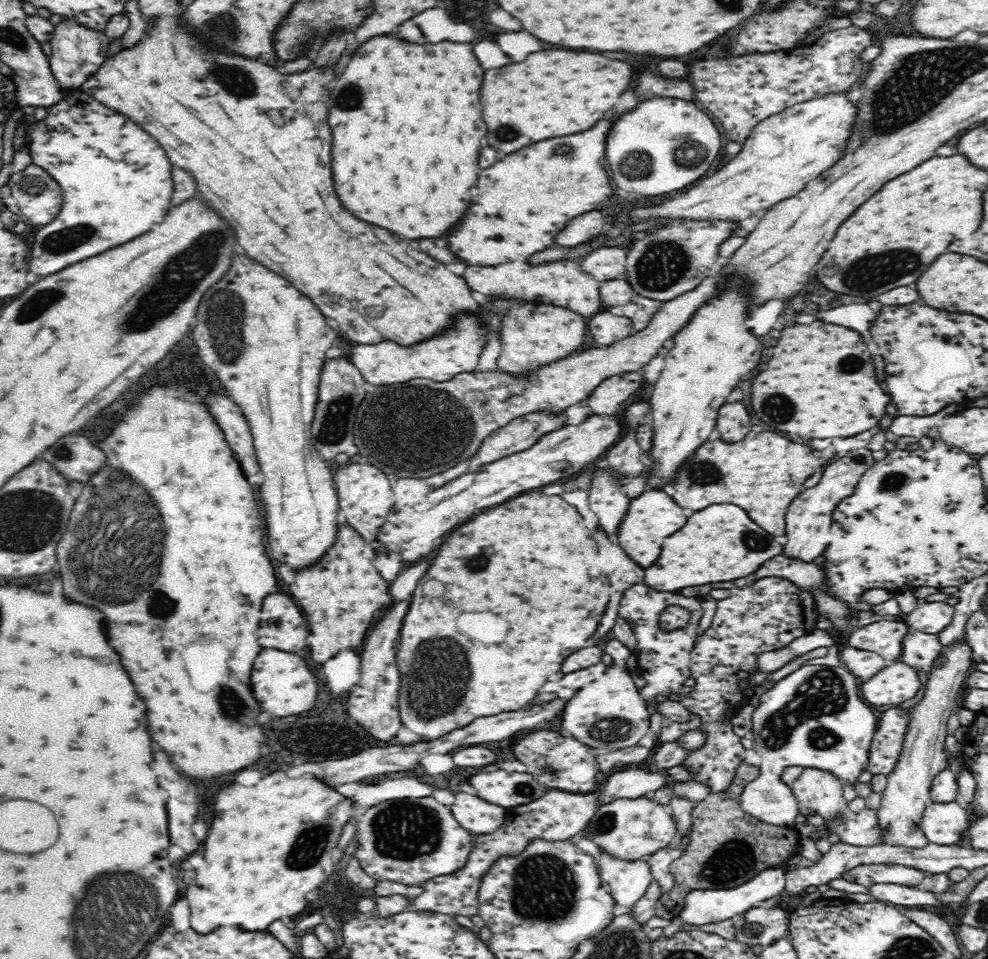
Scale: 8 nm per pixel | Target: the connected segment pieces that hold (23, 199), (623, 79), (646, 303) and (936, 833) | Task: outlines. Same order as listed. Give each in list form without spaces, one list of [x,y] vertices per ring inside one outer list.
[[[32,164],[20,172],[11,174],[8,185],[12,191],[10,201],[20,208],[20,216],[30,222],[30,226],[32,224],[42,224],[44,226],[57,218],[60,206],[63,204],[62,192],[58,184],[42,168]]]
[[[562,50],[534,52],[526,62],[492,68],[484,74],[480,96],[488,126],[488,146],[512,154],[540,140],[590,130],[616,104],[630,78],[632,70],[626,62],[608,60],[600,54]]]
[[[635,294],[628,304],[608,306],[605,309],[610,314],[629,318],[636,334],[650,325],[650,321],[654,318],[654,314],[662,308],[662,304],[664,304],[664,301],[657,301]]]
[[[956,798],[950,802],[930,801],[920,825],[930,843],[952,846],[960,842],[968,822],[967,806]]]

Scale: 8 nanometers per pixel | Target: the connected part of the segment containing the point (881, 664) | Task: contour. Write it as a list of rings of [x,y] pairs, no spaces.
[[[846,647],[839,652],[839,660],[843,666],[852,672],[854,677],[869,679],[892,662],[880,656],[877,652]]]

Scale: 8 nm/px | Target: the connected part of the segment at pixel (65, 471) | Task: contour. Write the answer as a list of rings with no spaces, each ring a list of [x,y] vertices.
[[[66,436],[58,442],[58,448],[52,446],[44,452],[44,459],[53,464],[64,478],[80,480],[86,483],[108,464],[102,448],[90,442],[86,436]]]

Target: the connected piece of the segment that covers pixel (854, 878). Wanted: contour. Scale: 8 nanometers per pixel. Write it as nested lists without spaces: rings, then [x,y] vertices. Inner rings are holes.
[[[866,863],[847,870],[841,877],[852,884],[862,884],[865,887],[882,883],[916,887],[922,882],[924,874],[915,868],[900,865]]]

